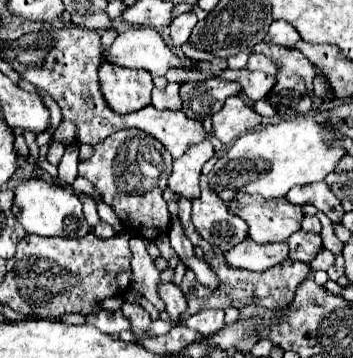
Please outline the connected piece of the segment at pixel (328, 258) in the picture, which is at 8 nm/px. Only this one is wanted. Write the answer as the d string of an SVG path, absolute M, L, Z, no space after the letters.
M322 248L322 250L318 252L318 256L310 262L310 266L312 266L314 272L316 272L316 270L328 270L328 268L334 264L334 260L336 260L336 256L334 256L330 250Z

